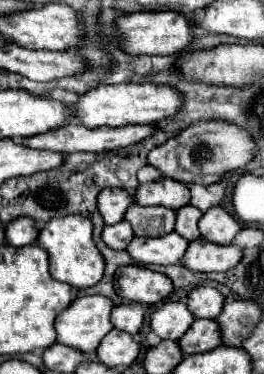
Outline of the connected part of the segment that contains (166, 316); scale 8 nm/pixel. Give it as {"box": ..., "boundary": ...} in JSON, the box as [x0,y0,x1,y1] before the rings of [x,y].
{"box":[151,301,195,341],"boundary":[[[169,301],[151,313],[151,331],[155,331],[161,339],[177,341],[193,323],[193,319],[195,317],[189,313],[185,303]]]}

